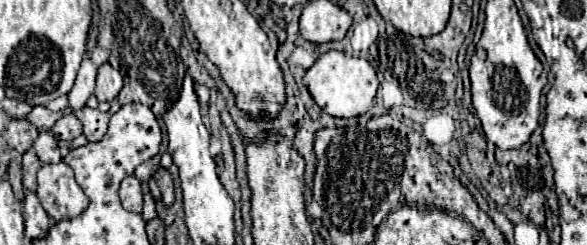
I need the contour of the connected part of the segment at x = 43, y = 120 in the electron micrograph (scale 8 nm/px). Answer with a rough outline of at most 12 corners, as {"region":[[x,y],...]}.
{"region":[[36,106],[28,120],[34,128],[50,130],[58,120],[58,112]]}

